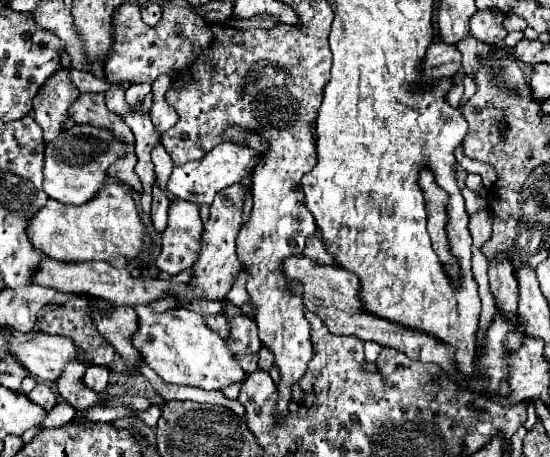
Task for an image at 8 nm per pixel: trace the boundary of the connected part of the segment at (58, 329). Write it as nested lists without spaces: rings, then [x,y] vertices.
[[[74,295],[66,303],[46,309],[44,317],[38,321],[38,327],[44,333],[74,339],[74,343],[80,347],[80,357],[90,363],[100,365],[114,359],[116,351],[98,333],[88,315],[88,301],[82,295]]]

